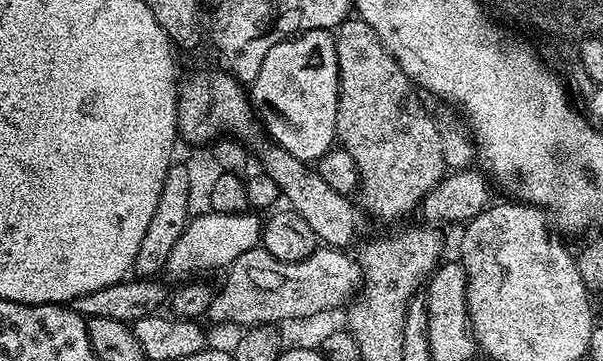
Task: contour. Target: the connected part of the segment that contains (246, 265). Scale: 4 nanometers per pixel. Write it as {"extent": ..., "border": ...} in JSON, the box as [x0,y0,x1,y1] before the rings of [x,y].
{"extent":[208,247,362,327],"border":[[[262,247],[243,251],[228,266],[225,286],[216,290],[208,320],[250,327],[342,307],[358,292],[362,282],[360,264],[345,253],[348,252],[337,247],[321,247],[302,261],[281,262]]]}

